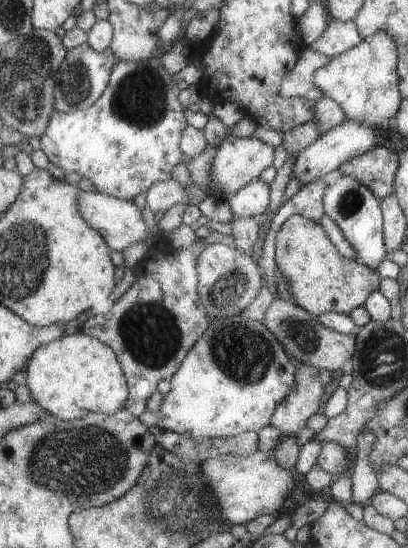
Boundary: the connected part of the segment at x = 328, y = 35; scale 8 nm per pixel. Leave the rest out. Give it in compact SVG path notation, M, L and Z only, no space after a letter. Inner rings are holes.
M331 19L326 30L310 45L320 54L334 58L345 50L351 49L363 40L359 27L352 21Z

